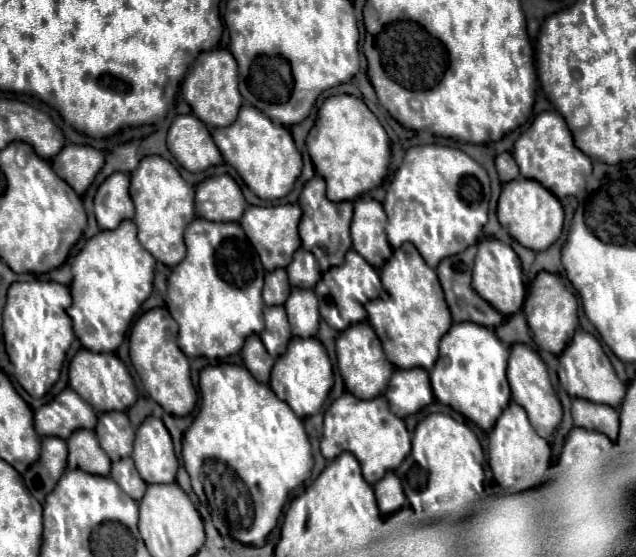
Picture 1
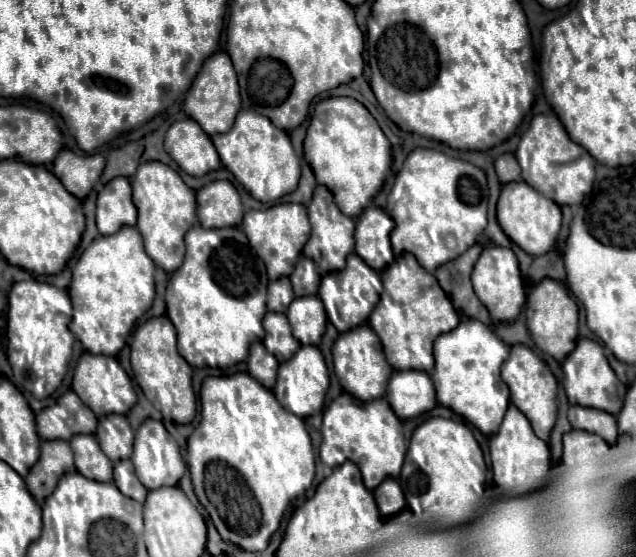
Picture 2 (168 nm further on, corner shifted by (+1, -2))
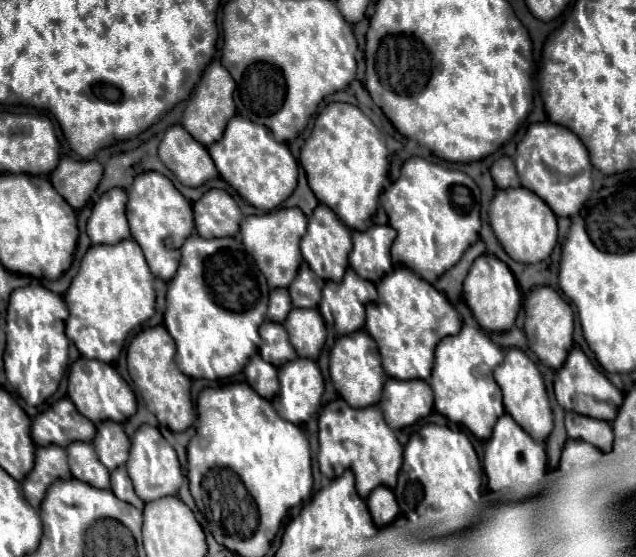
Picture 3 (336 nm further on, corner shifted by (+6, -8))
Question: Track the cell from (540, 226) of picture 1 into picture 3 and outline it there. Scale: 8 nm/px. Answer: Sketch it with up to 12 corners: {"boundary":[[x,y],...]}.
{"boundary":[[526,188],[498,190],[490,226],[506,254],[536,264],[556,246],[548,204]]}

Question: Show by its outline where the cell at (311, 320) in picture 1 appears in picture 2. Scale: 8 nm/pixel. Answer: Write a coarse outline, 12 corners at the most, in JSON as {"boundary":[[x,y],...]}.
{"boundary":[[317,296],[295,298],[287,308],[293,336],[317,346],[327,324]]}

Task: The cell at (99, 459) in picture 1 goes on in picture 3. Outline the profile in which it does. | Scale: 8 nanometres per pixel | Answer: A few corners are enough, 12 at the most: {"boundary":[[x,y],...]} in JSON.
{"boundary":[[74,442],[68,466],[74,478],[110,488],[110,472],[90,442]]}

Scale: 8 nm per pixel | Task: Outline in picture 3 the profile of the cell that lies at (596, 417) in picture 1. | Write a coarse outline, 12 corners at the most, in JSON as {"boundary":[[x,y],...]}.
{"boundary":[[566,412],[570,438],[610,452],[612,428],[604,420]]}

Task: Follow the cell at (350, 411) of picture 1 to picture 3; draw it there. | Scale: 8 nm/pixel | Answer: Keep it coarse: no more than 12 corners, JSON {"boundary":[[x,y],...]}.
{"boundary":[[378,406],[320,412],[318,466],[366,498],[396,486],[403,446]]}

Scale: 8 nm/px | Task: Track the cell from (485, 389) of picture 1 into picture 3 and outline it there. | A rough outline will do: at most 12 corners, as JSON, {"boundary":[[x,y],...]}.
{"boundary":[[476,324],[436,346],[434,408],[488,440],[504,352]]}

